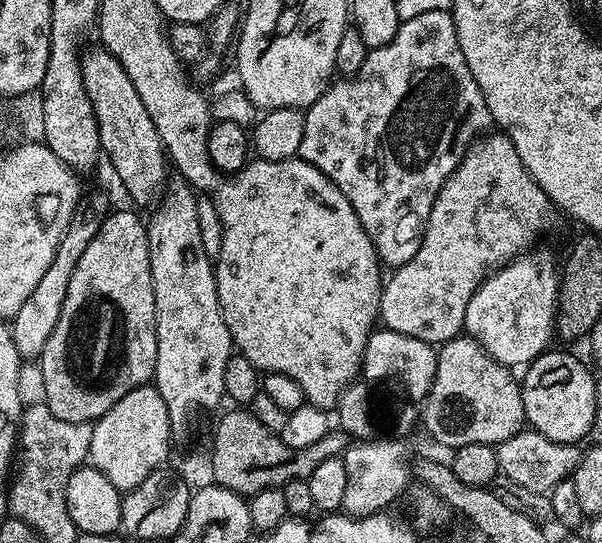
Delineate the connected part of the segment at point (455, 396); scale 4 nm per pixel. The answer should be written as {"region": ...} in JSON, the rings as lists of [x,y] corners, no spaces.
{"region":[[[470,336],[450,338],[438,347],[437,376],[421,406],[424,426],[443,446],[465,444],[498,446],[524,429],[525,408],[521,382],[508,367],[487,355],[487,349]]]}

